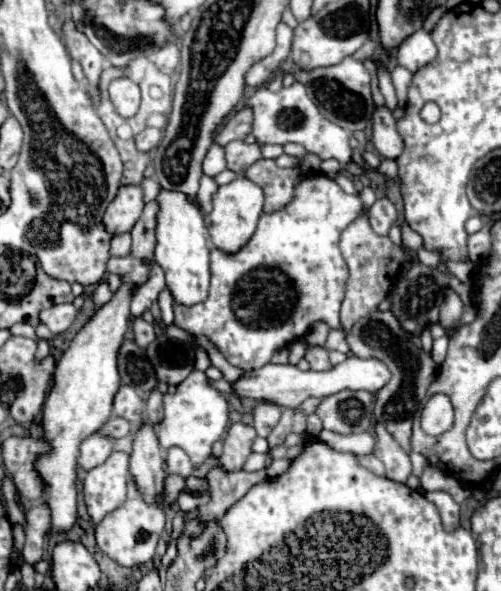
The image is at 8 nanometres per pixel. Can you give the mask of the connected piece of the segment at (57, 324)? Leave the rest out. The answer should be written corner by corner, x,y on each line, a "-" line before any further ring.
59,304
59,306
53,306
39,314
41,322
47,324
49,330
55,334
65,332
73,324
75,316
77,316
77,308
73,304

